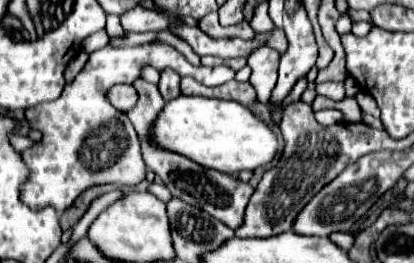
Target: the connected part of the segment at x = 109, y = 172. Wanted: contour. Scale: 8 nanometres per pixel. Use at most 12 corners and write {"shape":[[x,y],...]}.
{"shape":[[164,41],[94,51],[62,97],[24,111],[22,201],[64,213],[90,187],[146,179],[126,113],[106,101],[146,65],[206,87]]}

